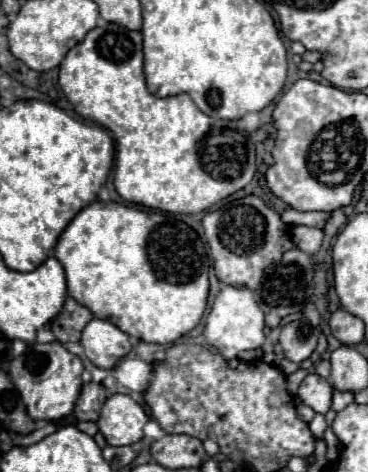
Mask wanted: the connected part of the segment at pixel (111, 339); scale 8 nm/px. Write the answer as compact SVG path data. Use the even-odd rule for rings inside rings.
M91 319L81 335L85 355L101 369L111 369L121 357L131 351L129 335L107 319Z

